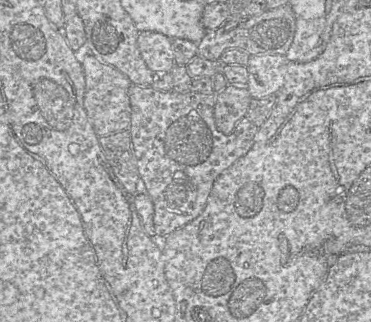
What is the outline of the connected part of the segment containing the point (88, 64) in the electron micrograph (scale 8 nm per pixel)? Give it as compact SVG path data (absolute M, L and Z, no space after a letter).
M76 55L80 58L85 74L84 107L96 134L101 137L122 130L131 124L129 78L112 65L99 61L92 55Z

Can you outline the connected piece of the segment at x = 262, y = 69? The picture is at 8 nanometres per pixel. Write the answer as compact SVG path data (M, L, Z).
M251 55L246 64L249 73L246 88L252 98L275 96L284 84L289 63L285 55Z

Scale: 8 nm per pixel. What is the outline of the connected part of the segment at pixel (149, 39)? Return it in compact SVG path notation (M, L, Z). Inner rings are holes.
M140 32L137 45L143 60L153 72L170 72L176 66L172 39L164 34Z

